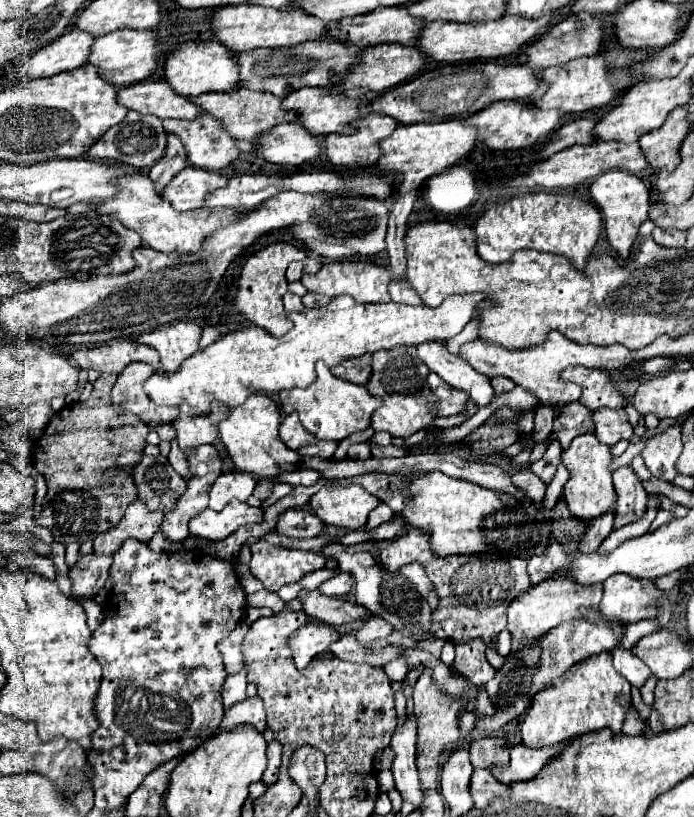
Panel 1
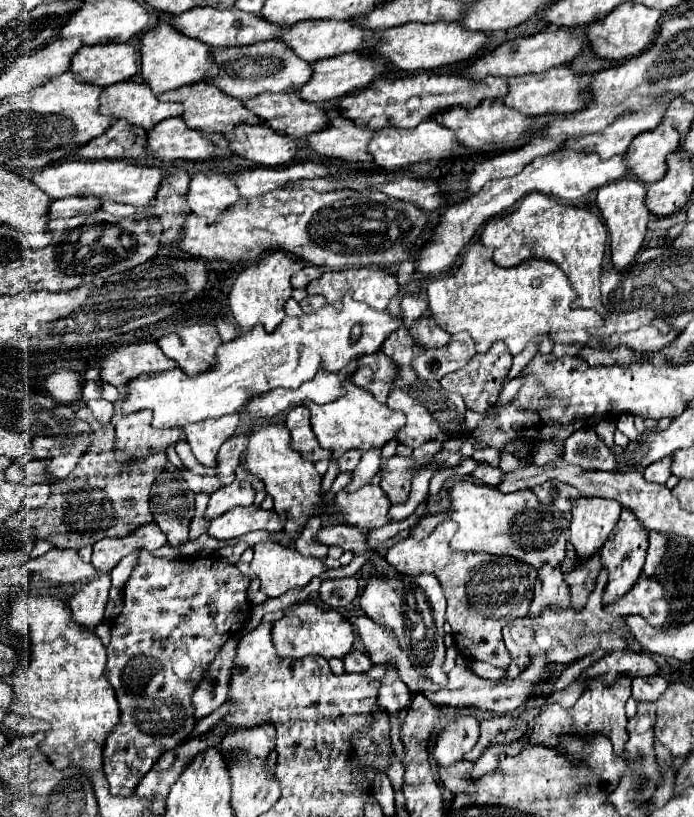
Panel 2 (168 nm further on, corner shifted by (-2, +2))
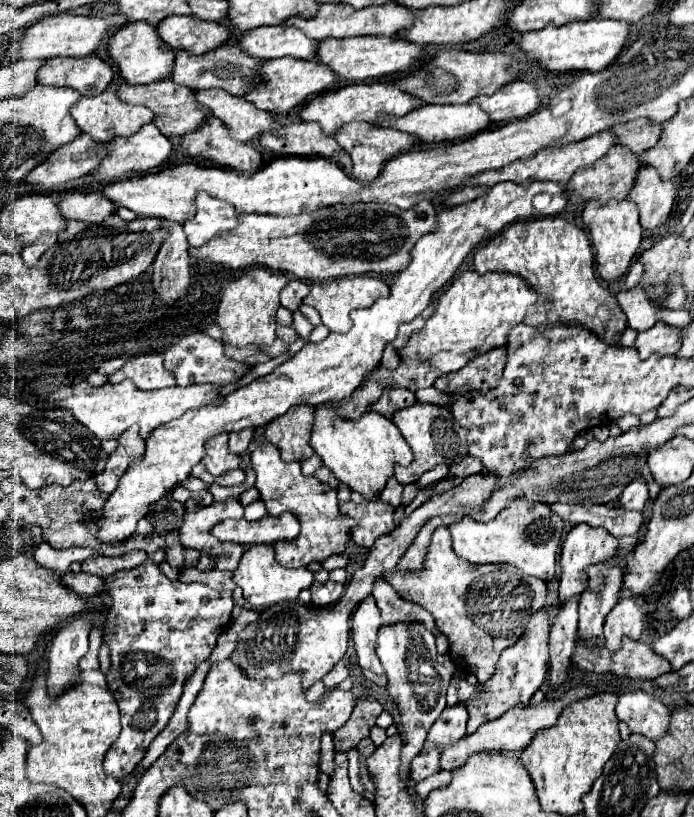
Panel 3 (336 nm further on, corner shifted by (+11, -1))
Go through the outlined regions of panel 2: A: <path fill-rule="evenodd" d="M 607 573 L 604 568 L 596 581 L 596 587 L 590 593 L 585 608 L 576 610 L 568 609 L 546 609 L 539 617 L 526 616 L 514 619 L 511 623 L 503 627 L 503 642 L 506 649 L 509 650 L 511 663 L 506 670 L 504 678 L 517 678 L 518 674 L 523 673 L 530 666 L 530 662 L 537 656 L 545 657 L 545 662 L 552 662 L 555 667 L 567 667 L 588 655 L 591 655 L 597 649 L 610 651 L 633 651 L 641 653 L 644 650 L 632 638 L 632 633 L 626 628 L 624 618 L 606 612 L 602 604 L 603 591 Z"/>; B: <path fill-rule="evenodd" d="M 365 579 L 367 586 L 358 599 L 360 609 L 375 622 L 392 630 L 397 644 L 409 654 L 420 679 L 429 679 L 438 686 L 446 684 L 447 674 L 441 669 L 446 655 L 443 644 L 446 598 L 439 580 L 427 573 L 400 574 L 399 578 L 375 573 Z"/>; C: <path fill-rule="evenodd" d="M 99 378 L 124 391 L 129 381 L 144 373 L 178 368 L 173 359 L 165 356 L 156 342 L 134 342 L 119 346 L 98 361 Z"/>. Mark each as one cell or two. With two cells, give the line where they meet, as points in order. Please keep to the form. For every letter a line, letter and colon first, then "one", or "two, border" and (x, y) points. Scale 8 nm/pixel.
A: one
B: one
C: one

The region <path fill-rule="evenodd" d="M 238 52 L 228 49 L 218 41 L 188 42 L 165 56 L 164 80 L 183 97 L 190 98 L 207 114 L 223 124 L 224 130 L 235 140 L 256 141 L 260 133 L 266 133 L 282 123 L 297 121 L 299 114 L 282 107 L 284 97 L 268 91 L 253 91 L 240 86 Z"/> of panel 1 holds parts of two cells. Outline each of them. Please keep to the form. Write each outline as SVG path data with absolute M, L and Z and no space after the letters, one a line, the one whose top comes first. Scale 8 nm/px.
M218 41L207 42L188 42L181 48L172 50L165 56L164 63L164 80L168 81L173 87L173 90L179 95L187 98L197 97L203 95L203 93L225 93L230 91L236 91L240 89L240 65L237 58L238 52L228 49L226 45Z
M240 86L240 89L236 91L203 93L203 95L190 98L190 101L202 107L207 114L220 119L224 130L228 132L228 135L231 135L231 138L256 141L260 133L266 133L276 125L298 120L298 113L282 107L283 99L284 97L277 97L268 91L253 91Z

